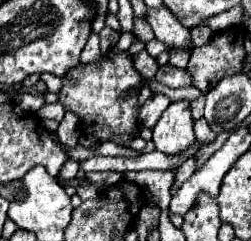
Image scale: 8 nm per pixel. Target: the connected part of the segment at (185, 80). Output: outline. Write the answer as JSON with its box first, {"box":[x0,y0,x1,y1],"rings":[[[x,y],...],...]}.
{"box":[155,65,191,87],"rings":[[[165,65],[157,71],[155,75],[157,81],[161,81],[163,85],[167,87],[187,87],[191,85],[191,77],[187,75],[185,69],[177,69],[177,67],[171,67],[171,65]]]}

